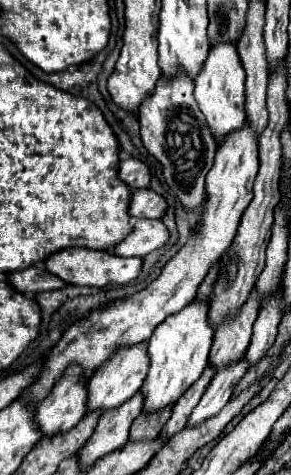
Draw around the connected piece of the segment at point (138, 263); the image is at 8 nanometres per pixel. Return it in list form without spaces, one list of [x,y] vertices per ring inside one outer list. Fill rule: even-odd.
[[[66,249],[58,251],[46,261],[46,269],[66,283],[72,285],[88,285],[88,287],[104,287],[110,283],[126,285],[132,283],[142,273],[142,259],[140,257],[120,257],[110,251],[90,251],[90,249]]]

